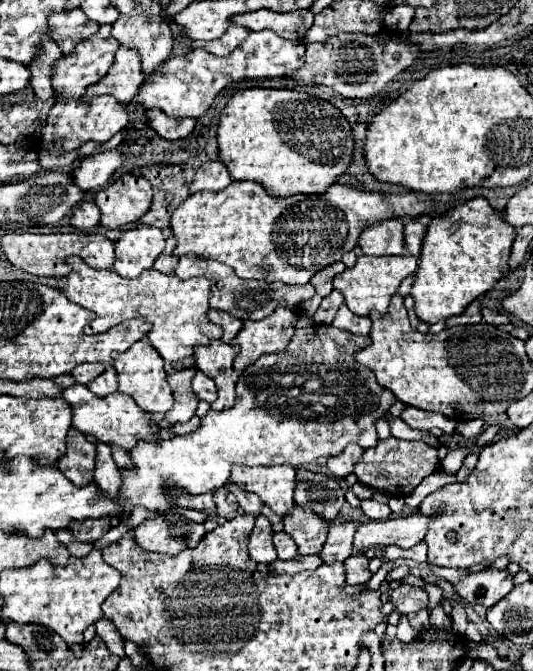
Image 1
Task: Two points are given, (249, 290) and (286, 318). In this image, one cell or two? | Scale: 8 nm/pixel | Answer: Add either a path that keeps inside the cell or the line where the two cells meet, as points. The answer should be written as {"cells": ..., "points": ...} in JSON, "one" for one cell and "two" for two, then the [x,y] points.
{"cells":"two","points":[[243,320],[259,321],[268,318],[268,315],[271,315],[280,305],[299,308]]}

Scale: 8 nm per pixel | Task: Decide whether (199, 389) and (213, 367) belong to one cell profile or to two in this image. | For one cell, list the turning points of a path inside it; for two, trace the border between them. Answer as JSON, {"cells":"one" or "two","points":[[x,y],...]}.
{"cells":"two","points":[[197,370],[211,377],[217,385],[217,399],[211,404]]}

